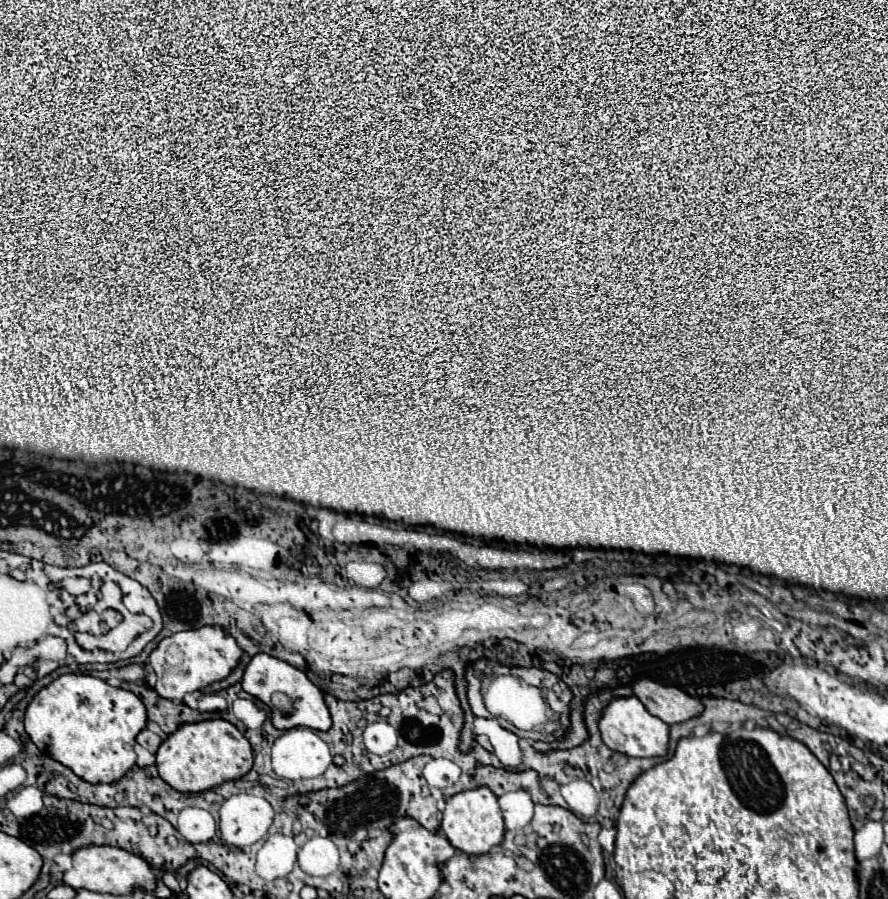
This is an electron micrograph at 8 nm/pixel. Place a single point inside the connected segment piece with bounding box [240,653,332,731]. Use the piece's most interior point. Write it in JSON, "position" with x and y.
{"position":[294,700]}

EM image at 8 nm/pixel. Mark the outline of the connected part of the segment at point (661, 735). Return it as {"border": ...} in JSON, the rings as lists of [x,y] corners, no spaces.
{"border":[[[616,697],[616,699],[612,699],[602,709],[598,729],[600,729],[604,745],[610,747],[612,751],[620,751],[620,753],[630,755],[630,757],[666,755],[668,725],[662,719],[650,715],[636,697]]]}

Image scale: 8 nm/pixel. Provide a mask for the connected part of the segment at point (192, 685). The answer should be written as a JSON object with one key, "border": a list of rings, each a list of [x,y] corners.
{"border":[[[200,627],[190,631],[178,631],[170,637],[164,637],[156,649],[150,653],[148,663],[154,669],[158,681],[154,691],[170,701],[182,701],[186,693],[198,691],[214,681],[222,681],[238,665],[242,649],[236,639],[224,627]]]}

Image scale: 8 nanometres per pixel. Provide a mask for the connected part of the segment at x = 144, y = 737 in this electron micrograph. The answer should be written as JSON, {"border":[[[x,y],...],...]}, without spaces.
{"border":[[[142,729],[142,731],[138,733],[136,741],[138,741],[142,747],[146,747],[148,751],[152,751],[152,753],[156,753],[156,749],[158,749],[160,743],[162,743],[162,739],[160,739],[156,733],[148,731],[148,729]]]}

